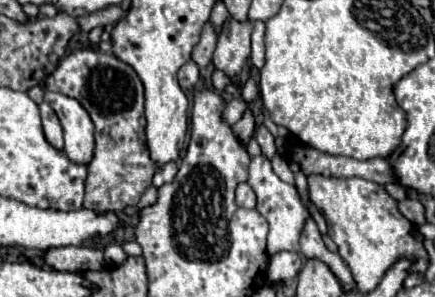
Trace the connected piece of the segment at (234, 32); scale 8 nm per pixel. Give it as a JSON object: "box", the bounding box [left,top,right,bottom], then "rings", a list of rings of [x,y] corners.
{"box":[213,17,253,77],"rings":[[[229,17],[223,23],[223,29],[217,41],[217,49],[213,53],[215,67],[225,71],[229,77],[237,75],[243,63],[251,55],[251,33],[253,33],[253,23],[249,19],[237,21]]]}

